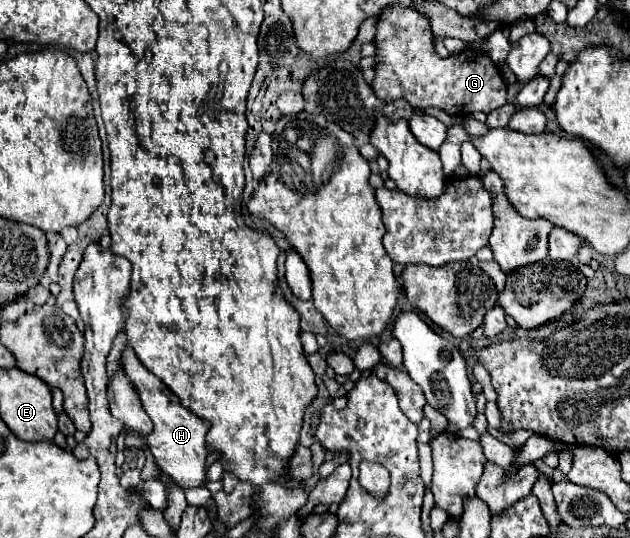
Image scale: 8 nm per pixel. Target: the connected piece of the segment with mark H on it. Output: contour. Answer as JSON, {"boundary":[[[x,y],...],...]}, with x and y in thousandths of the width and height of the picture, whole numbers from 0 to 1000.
{"boundary":[[[206,643],[194,651],[194,684],[197,684],[197,695],[206,703],[206,710],[213,714],[232,770],[244,784],[244,799],[235,810],[235,829],[238,829],[241,848],[248,851],[248,862],[257,870],[260,881],[273,885],[292,907],[321,903],[327,896],[324,862],[327,862],[330,840],[327,840],[324,814],[330,803],[330,788],[311,777],[302,762],[295,762],[286,751],[286,743],[260,717],[260,710],[229,684],[229,677],[219,669],[219,662],[213,658]]]}

